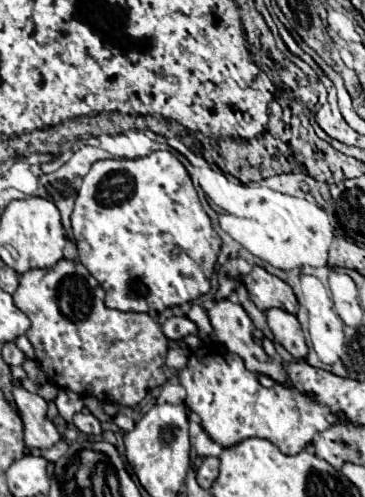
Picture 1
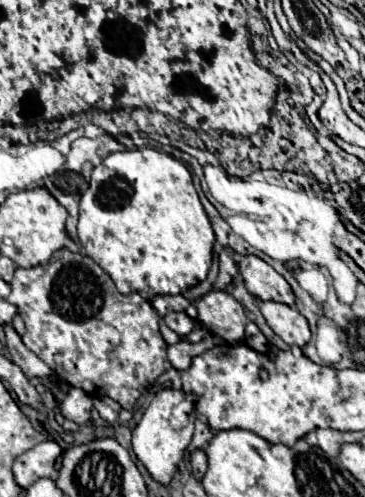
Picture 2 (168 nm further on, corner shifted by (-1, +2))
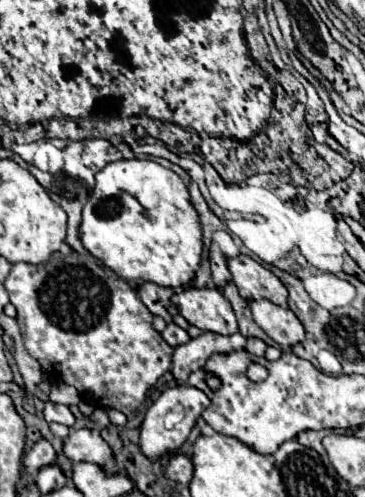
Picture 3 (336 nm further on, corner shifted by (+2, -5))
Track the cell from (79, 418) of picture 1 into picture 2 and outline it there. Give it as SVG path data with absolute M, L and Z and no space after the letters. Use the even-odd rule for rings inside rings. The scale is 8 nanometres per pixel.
M70 388L64 404L60 406L60 412L78 426L90 420L90 410L92 410L92 398L82 388Z

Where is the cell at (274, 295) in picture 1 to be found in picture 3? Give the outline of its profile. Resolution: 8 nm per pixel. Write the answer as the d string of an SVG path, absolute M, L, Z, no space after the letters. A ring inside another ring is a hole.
M237 255L227 261L227 267L233 275L233 283L239 289L239 295L247 301L251 299L269 299L279 307L287 307L287 289L279 277L257 263L247 255Z

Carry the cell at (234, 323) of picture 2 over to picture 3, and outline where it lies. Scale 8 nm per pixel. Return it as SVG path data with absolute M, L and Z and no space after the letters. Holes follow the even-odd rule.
M189 287L179 295L175 293L171 301L177 305L179 313L201 331L213 331L219 335L237 333L237 319L231 303L219 289Z

